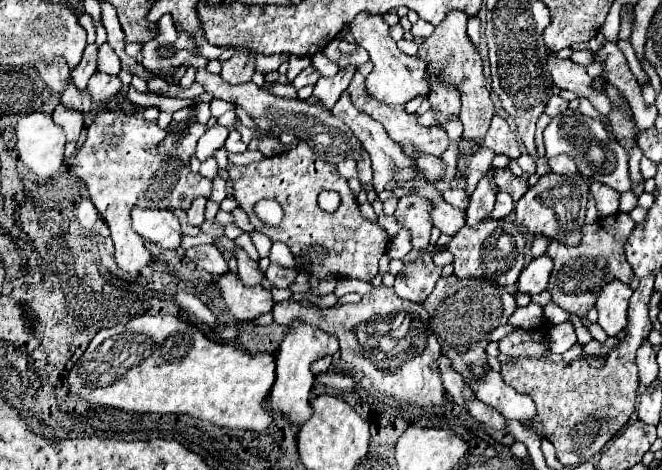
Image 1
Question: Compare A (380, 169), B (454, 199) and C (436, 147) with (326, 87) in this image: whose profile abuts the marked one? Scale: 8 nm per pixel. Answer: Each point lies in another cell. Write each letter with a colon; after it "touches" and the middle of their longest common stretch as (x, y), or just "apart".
A: touches (338, 100)
B: apart
C: touches (351, 79)

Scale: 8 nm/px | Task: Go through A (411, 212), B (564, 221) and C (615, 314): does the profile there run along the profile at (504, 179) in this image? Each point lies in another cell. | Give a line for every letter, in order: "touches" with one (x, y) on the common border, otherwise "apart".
A: apart
B: touches (524, 194)
C: apart

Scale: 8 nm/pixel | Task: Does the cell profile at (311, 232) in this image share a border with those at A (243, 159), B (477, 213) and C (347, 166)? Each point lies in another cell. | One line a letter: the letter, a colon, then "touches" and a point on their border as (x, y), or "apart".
A: touches (248, 164)
B: apart
C: touches (340, 174)

